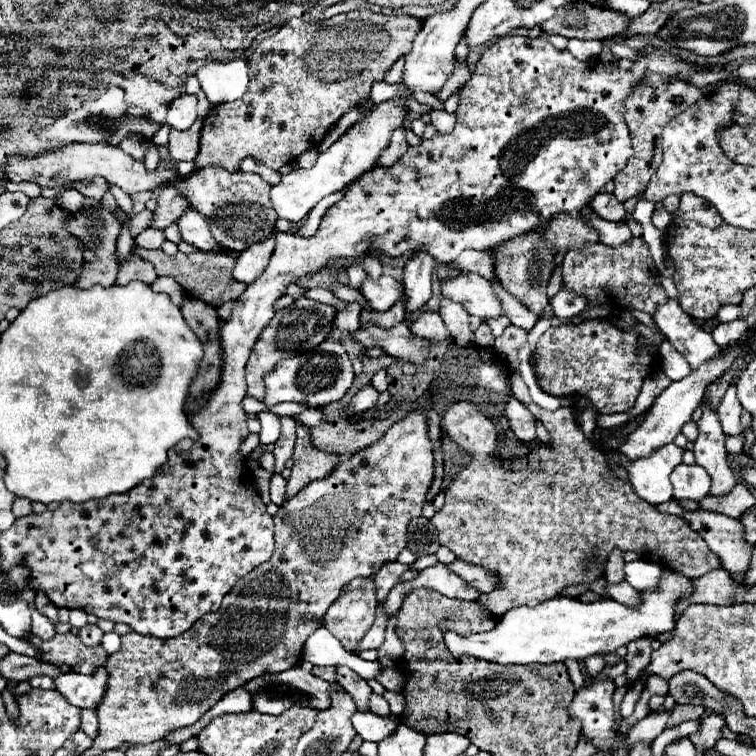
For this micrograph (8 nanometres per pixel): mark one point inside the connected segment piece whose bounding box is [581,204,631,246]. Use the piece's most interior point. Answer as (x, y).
(611, 233)

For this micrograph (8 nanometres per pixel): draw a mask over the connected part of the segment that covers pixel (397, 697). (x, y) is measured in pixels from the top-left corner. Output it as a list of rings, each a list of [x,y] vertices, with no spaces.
[[[385,692],[383,698],[389,702],[389,710],[391,714],[403,714],[403,708],[405,708],[405,696],[401,692]]]

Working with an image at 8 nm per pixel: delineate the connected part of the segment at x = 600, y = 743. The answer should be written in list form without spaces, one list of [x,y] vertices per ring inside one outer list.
[[[593,678],[589,686],[575,694],[569,706],[569,714],[583,722],[583,736],[599,752],[613,752],[619,746],[619,732],[613,730],[613,692],[615,684],[611,678]]]

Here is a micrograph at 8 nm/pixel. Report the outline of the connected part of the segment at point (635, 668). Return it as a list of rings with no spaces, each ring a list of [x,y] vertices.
[[[639,638],[635,642],[631,642],[627,646],[627,656],[625,656],[625,662],[627,662],[627,680],[631,682],[633,678],[637,678],[643,668],[649,664],[649,658],[651,658],[651,640],[653,638]]]

